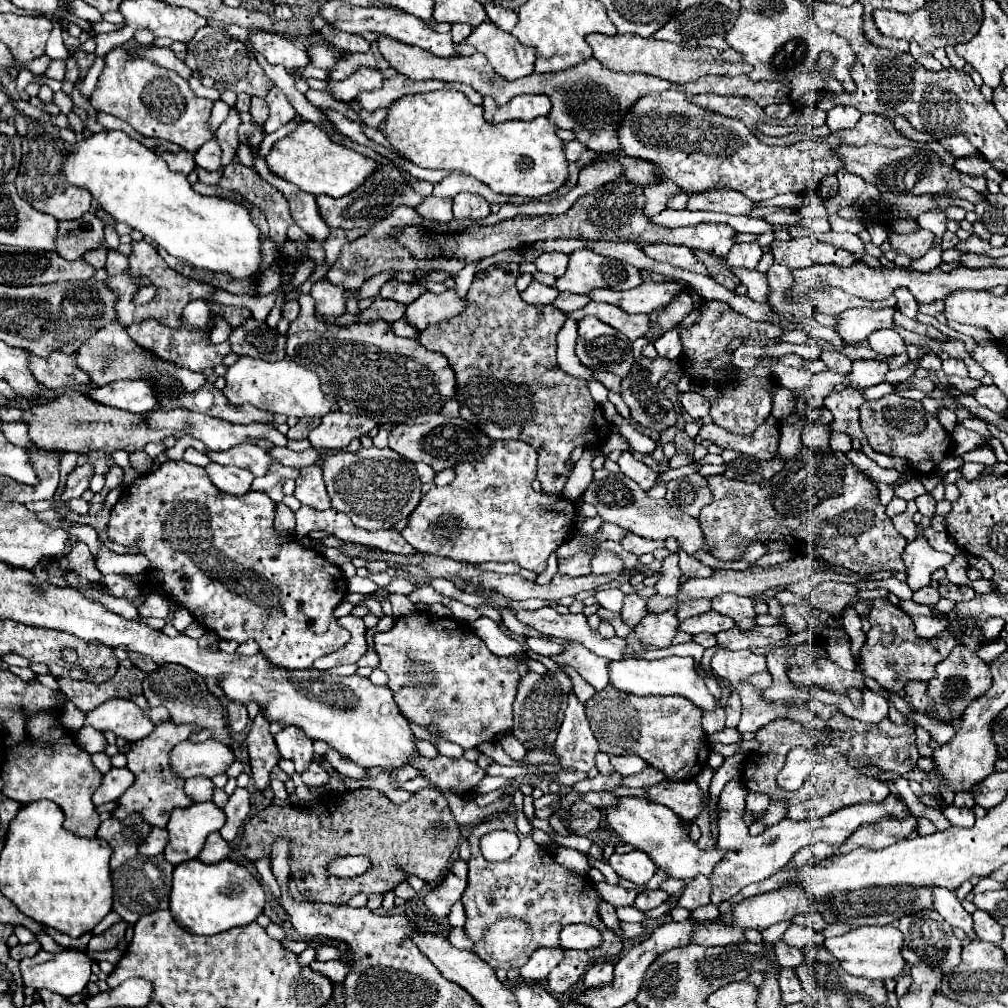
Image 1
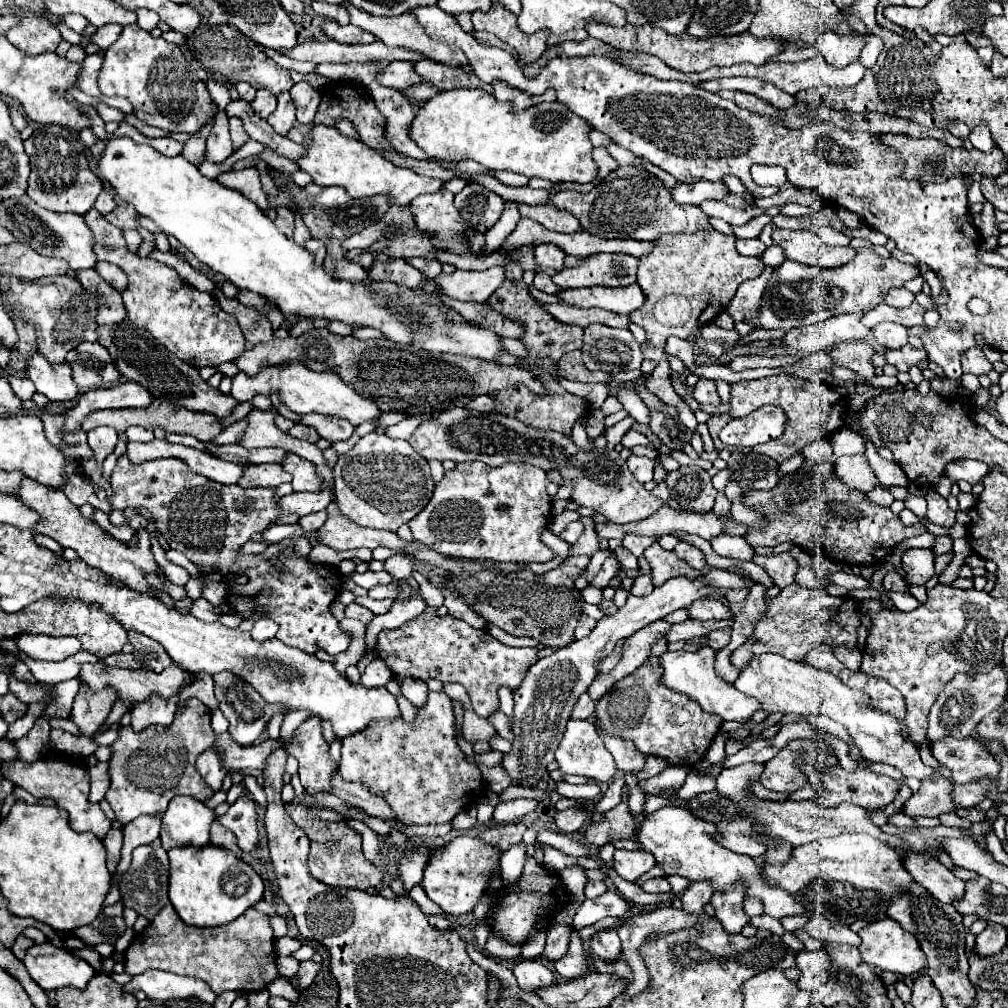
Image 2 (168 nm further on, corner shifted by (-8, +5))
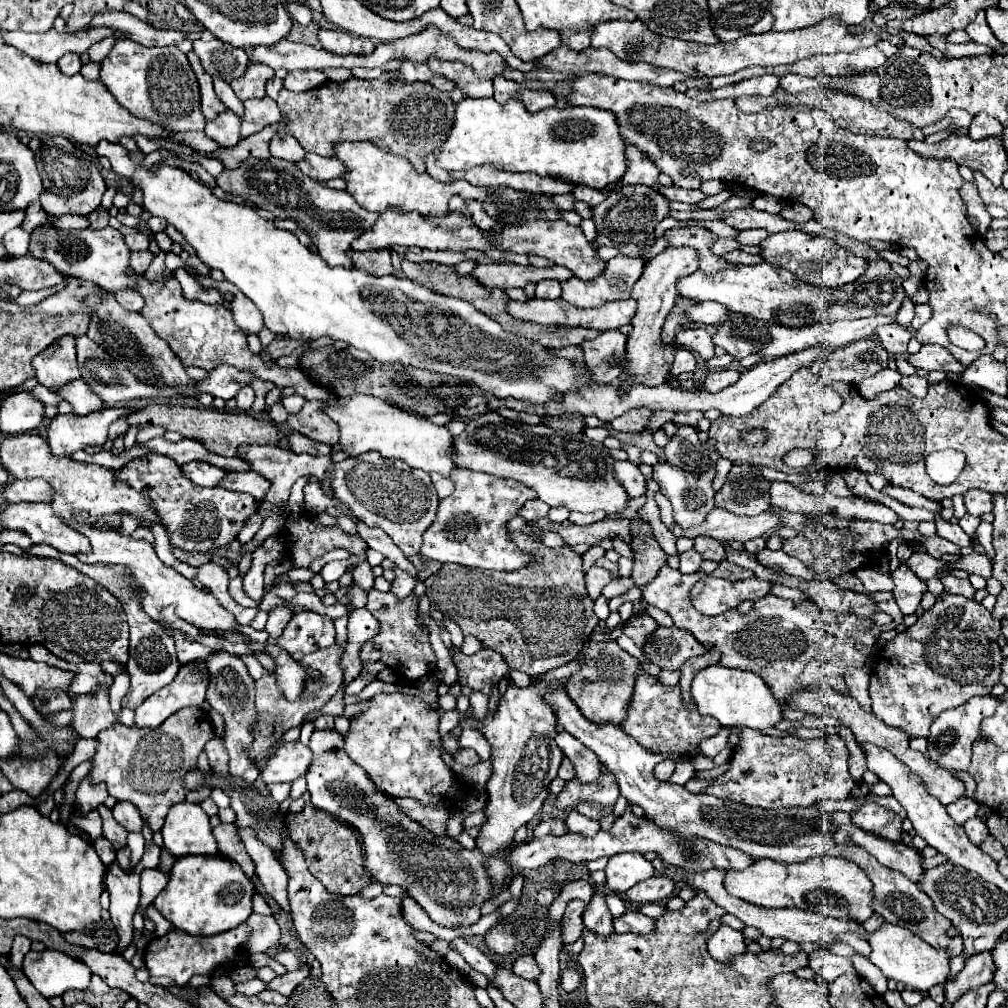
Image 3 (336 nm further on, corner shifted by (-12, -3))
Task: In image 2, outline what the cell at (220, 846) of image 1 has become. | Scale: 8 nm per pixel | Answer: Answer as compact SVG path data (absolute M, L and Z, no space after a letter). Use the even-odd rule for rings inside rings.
M218 820L212 822L212 828L210 828L210 840L212 840L214 846L222 846L222 848L232 850L232 852L236 852L236 854L240 856L240 848L238 848L238 844L236 844L234 834L232 834L230 830L226 830Z

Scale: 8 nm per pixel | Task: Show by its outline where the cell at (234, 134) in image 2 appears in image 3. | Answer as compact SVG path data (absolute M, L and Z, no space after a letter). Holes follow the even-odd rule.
M260 98L260 100L250 100L244 102L246 106L246 114L242 118L242 138L248 138L254 132L260 132L262 128L278 122L282 118L278 104L274 100Z

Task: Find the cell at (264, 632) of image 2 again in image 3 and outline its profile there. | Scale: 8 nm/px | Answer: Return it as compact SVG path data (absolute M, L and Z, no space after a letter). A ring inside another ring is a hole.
M274 608L274 610L270 612L270 618L268 618L268 622L266 622L266 632L268 632L270 640L276 640L276 638L282 636L284 626L286 626L286 622L288 622L290 618L292 618L292 612L286 610L286 608Z

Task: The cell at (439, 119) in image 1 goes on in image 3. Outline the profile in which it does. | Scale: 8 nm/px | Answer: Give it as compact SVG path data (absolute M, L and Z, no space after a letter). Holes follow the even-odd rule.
M464 98L456 104L454 126L436 154L436 164L444 170L492 164L500 170L534 172L538 176L602 190L608 182L616 182L624 176L624 146L626 142L610 112L566 106L544 108L542 112L530 114L518 100L510 100L502 106L494 98Z

